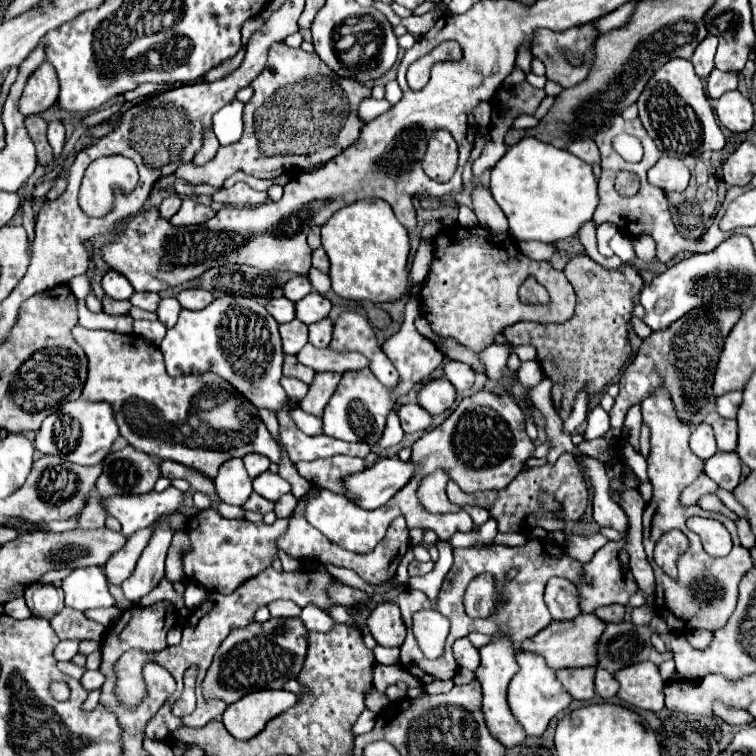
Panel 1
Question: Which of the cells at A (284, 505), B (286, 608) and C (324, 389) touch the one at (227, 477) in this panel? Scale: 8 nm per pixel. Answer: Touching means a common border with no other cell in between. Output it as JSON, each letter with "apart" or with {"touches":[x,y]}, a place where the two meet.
{"A":"apart","B":"apart","C":"apart"}

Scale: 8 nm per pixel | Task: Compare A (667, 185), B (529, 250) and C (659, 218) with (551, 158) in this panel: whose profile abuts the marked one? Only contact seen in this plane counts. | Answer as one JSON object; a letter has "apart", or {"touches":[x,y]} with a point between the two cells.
{"A":"apart","B":{"touches":[537,241]},"C":{"touches":[598,199]}}

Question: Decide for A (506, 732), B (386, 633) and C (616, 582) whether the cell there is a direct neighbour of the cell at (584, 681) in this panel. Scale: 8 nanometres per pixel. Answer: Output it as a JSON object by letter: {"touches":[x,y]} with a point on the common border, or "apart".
{"A":"apart","B":"apart","C":"apart"}

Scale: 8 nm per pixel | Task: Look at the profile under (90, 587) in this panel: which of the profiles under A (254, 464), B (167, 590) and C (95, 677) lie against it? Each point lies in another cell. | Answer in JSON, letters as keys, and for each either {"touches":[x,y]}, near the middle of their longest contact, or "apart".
{"A":"apart","B":"apart","C":"apart"}

